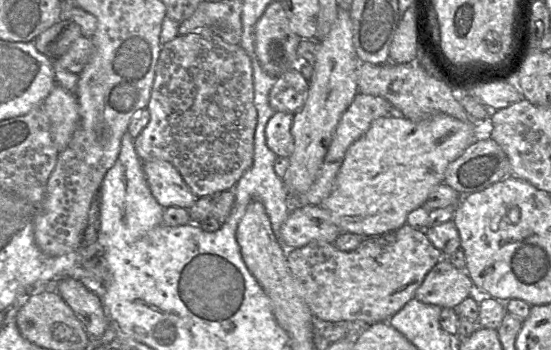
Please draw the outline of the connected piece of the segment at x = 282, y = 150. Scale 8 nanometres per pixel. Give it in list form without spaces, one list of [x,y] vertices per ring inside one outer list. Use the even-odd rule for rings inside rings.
[[[275,112],[268,120],[265,138],[268,148],[280,157],[289,157],[294,149],[291,126],[294,114]]]

